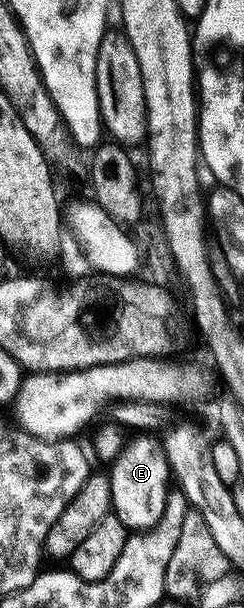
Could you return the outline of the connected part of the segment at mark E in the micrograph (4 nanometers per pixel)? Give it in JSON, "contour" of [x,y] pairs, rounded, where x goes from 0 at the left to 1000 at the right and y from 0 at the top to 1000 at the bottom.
{"contour":[[[557,717],[455,762],[443,788],[459,811],[455,844],[500,855],[529,873],[594,875],[639,865],[680,836],[697,811],[697,775],[668,725],[639,717]]]}

